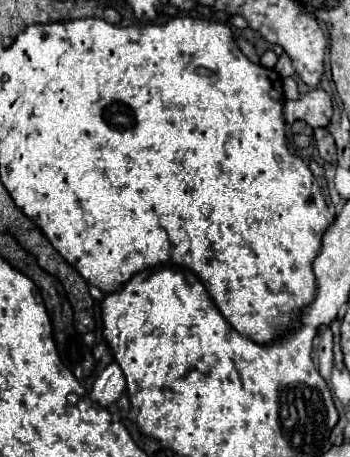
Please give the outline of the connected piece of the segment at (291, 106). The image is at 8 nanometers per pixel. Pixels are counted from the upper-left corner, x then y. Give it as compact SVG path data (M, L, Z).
M321 88L311 90L311 92L303 94L297 100L285 102L285 120L287 120L287 124L293 124L295 120L303 120L313 128L317 128L317 126L325 128L325 126L329 126L331 116L333 116L331 96Z

